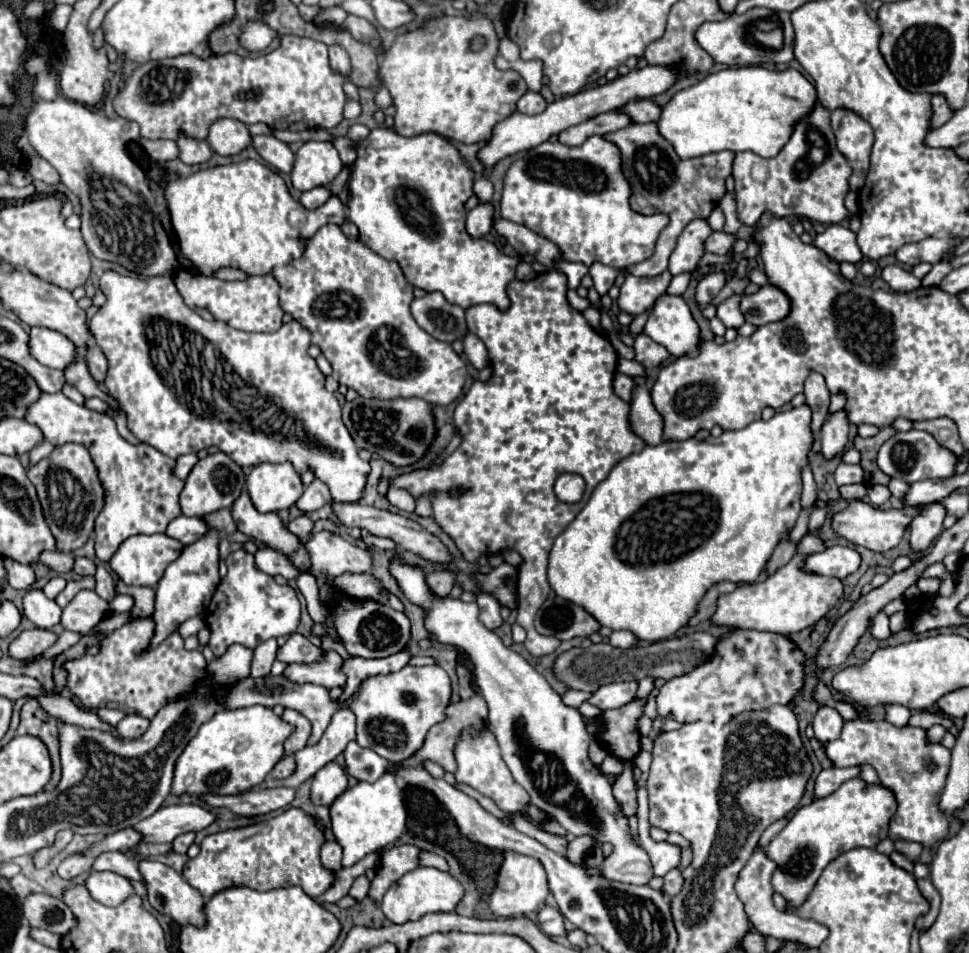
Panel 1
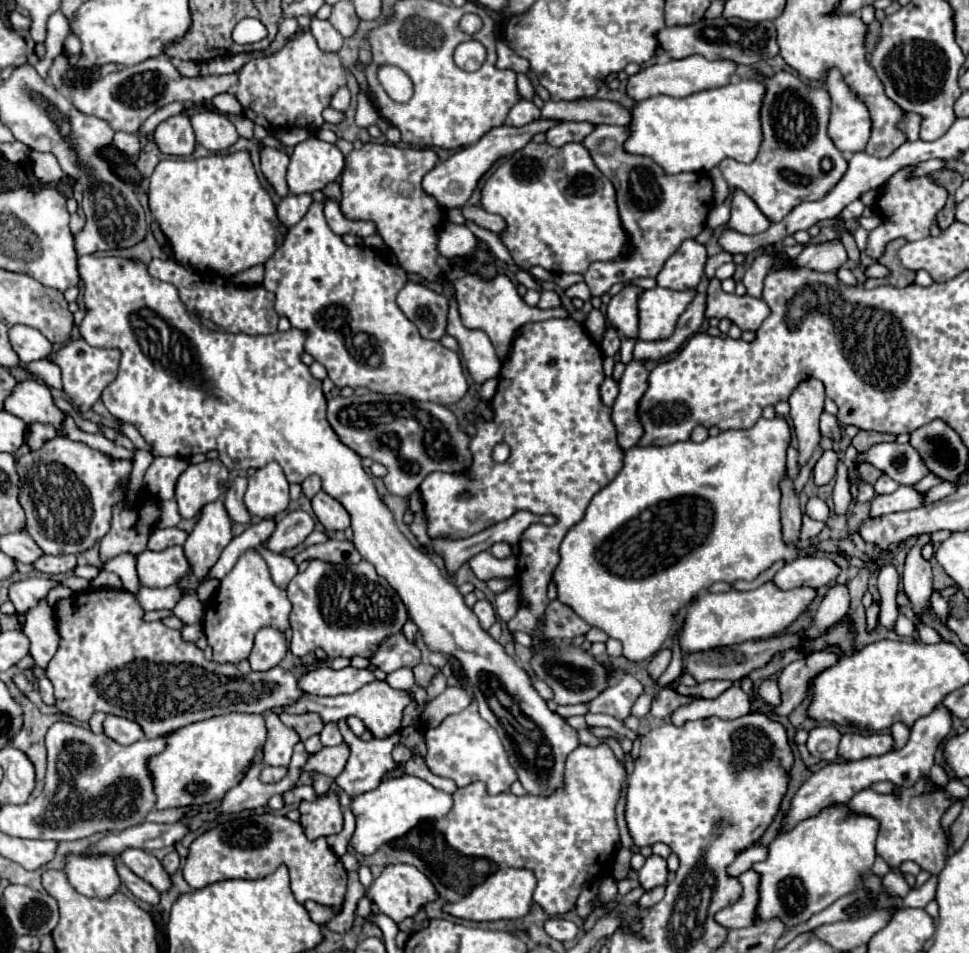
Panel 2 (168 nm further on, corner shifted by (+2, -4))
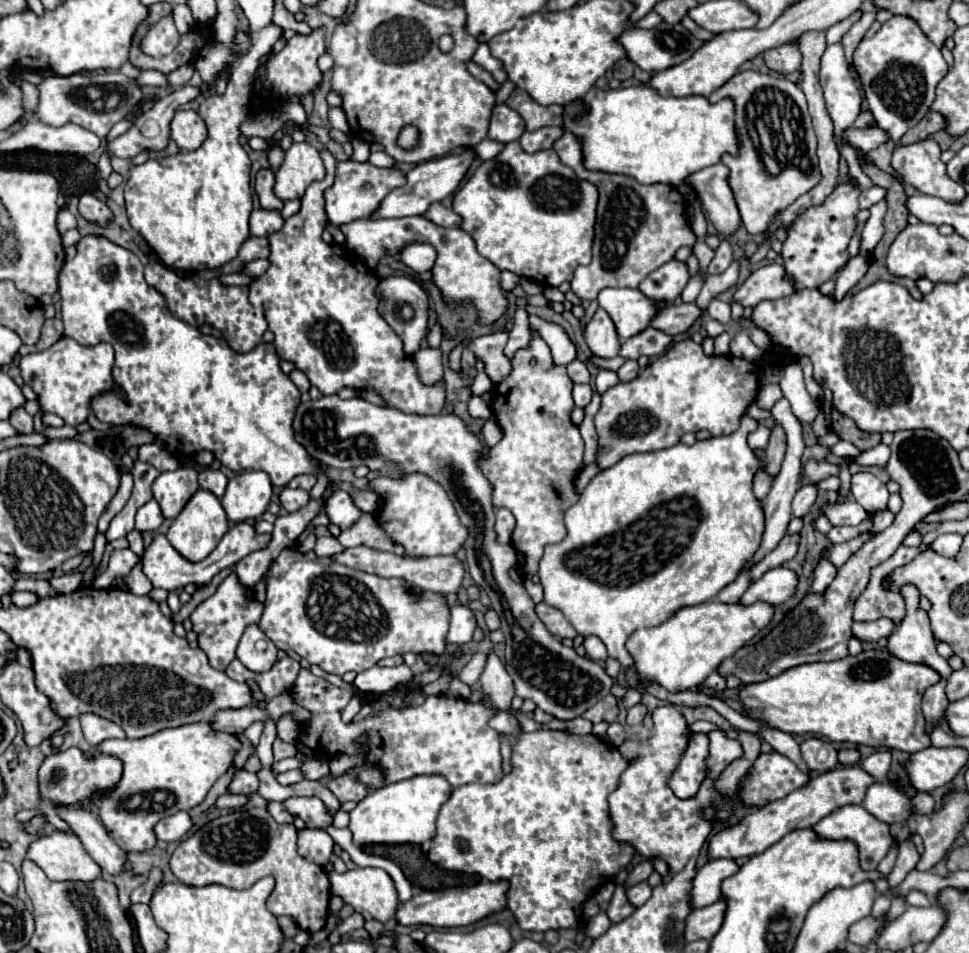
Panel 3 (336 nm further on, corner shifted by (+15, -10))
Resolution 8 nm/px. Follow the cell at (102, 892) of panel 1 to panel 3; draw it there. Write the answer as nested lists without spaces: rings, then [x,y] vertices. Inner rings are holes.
[[[53,832],[37,838],[29,846],[27,858],[33,860],[45,872],[45,876],[53,882],[93,882],[93,878],[101,878],[101,866],[97,866],[97,862],[89,858],[85,848],[81,846],[81,840],[73,834]]]

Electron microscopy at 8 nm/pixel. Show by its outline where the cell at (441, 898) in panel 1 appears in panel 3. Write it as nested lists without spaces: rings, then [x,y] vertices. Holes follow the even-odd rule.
[[[355,868],[345,874],[329,872],[329,882],[331,882],[331,892],[339,894],[345,904],[349,904],[349,906],[353,906],[353,910],[361,912],[365,920],[376,919],[385,924],[397,912],[399,898],[397,898],[395,884],[393,884],[391,876],[381,868]]]

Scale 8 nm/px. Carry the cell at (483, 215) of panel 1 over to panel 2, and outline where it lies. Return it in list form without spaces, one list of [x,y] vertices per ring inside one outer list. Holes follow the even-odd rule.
[[[446,222],[438,234],[438,254],[444,258],[468,256],[476,248],[478,238],[468,230],[468,226]]]

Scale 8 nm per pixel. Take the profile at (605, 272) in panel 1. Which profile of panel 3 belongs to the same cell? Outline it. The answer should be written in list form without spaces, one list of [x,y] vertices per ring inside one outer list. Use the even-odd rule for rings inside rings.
[[[563,134],[553,150],[563,164],[575,170],[577,178],[585,178],[599,190],[593,260],[587,266],[577,266],[571,280],[571,290],[581,300],[595,300],[607,286],[637,288],[655,268],[669,262],[681,246],[695,244],[695,234],[687,218],[687,198],[675,186],[643,186],[635,178],[623,174],[585,170],[581,162],[581,142],[577,142],[573,134]]]

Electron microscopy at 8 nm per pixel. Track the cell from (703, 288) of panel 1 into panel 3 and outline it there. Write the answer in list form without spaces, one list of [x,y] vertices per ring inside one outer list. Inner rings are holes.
[[[647,328],[641,334],[625,340],[621,344],[621,356],[627,360],[637,360],[639,356],[653,358],[653,356],[663,354],[667,350],[667,346],[671,344],[671,340],[673,340],[673,336],[665,334],[663,330]]]

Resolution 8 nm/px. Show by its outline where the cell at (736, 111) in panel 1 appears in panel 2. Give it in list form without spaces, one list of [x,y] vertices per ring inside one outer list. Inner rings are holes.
[[[740,80],[712,90],[702,90],[686,98],[652,96],[630,108],[630,136],[624,142],[628,154],[652,158],[666,174],[710,172],[724,158],[752,162],[762,144],[760,112],[762,84],[756,80]]]

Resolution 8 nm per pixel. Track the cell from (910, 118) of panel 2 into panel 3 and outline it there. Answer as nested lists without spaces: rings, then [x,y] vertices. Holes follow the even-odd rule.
[[[869,126],[869,128],[849,128],[843,132],[843,140],[849,140],[853,144],[853,148],[859,148],[863,152],[871,152],[875,148],[879,148],[881,144],[885,144],[889,140],[889,134],[885,134],[885,130],[881,130],[879,126]]]

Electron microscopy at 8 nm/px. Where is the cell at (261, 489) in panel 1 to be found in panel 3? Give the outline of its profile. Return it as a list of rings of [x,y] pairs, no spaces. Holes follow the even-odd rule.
[[[249,470],[229,480],[221,504],[229,520],[245,522],[259,518],[267,510],[271,502],[271,494],[273,488],[269,482],[269,474],[261,470]]]

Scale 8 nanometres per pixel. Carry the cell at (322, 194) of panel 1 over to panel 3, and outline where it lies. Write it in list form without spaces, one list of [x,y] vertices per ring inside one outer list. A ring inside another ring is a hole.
[[[253,210],[251,220],[249,220],[249,228],[251,228],[251,236],[269,236],[277,230],[281,230],[283,226],[283,216],[279,210]]]

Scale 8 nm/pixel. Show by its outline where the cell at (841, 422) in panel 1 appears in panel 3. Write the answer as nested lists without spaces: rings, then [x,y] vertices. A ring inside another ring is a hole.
[[[799,486],[793,498],[793,516],[805,516],[817,498],[817,486]]]

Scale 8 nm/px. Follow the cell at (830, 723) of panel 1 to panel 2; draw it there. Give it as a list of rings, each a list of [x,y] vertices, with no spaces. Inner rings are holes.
[[[816,726],[814,730],[810,730],[806,746],[814,758],[834,762],[838,758],[838,742],[840,732],[834,726]]]

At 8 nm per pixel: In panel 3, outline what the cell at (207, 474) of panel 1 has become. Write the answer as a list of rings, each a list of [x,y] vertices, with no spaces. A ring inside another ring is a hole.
[[[177,468],[173,472],[161,472],[153,482],[153,498],[159,502],[165,518],[177,518],[189,498],[199,490],[199,474],[193,468]]]

